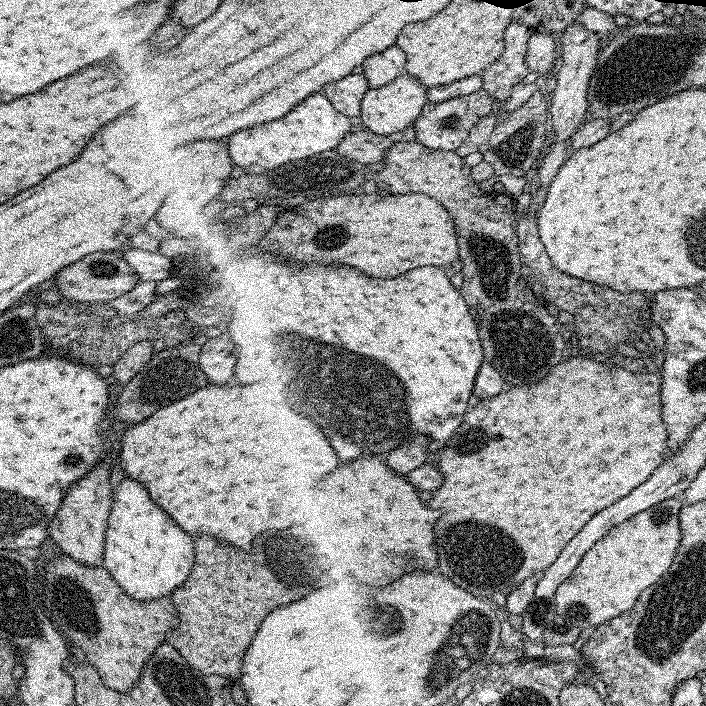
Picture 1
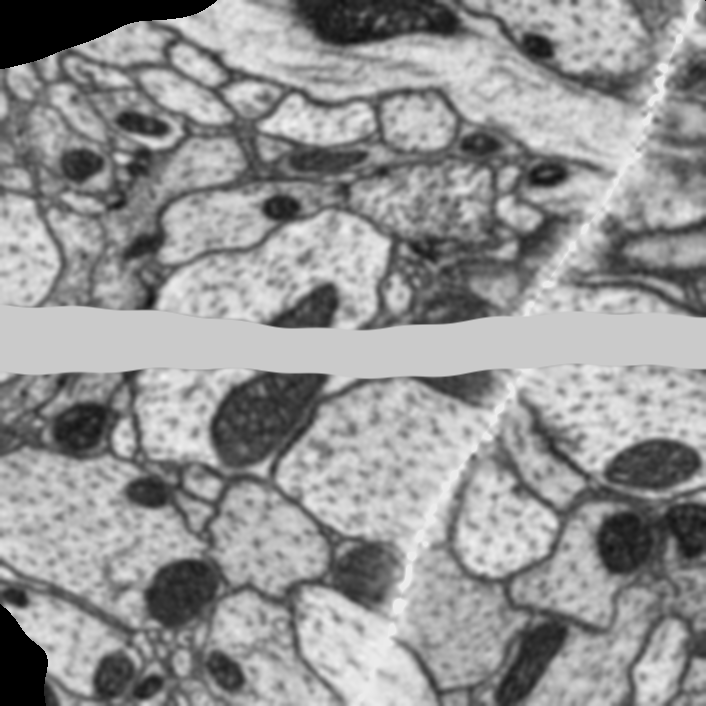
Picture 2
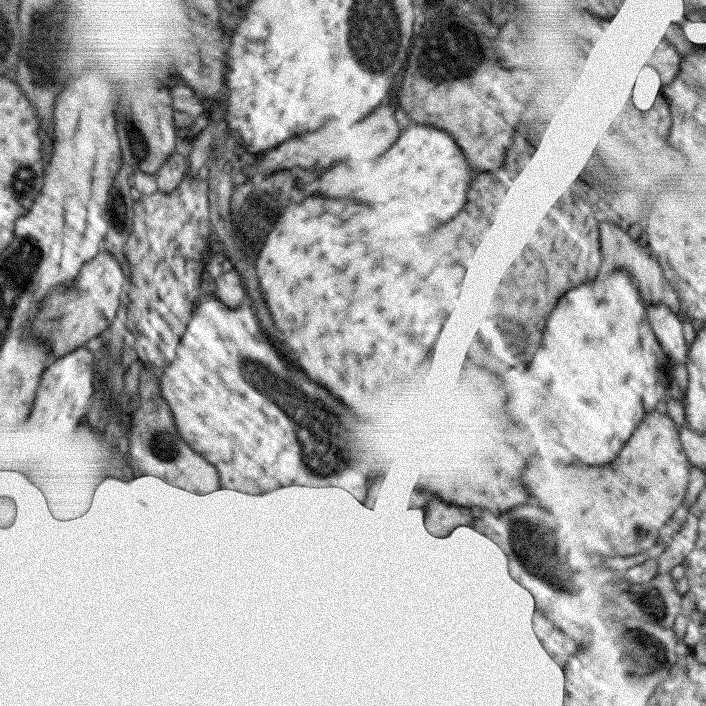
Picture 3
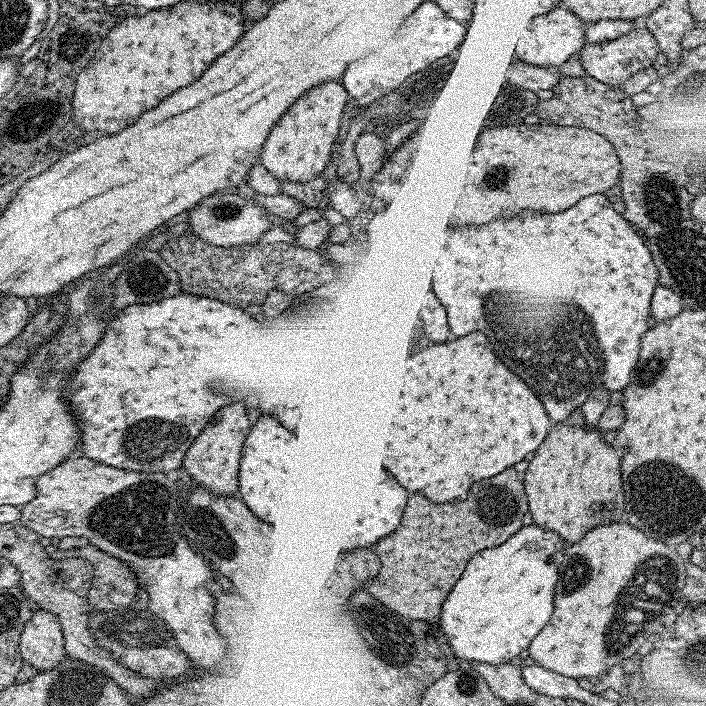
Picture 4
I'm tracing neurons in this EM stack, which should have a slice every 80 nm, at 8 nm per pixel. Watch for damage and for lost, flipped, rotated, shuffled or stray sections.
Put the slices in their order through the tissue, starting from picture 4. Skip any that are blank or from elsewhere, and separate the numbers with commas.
4, 1, 2, 3

